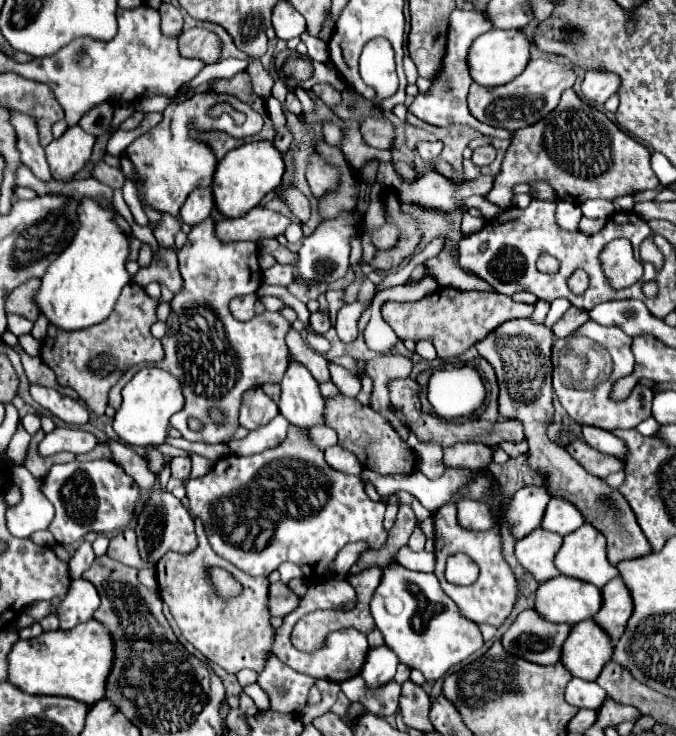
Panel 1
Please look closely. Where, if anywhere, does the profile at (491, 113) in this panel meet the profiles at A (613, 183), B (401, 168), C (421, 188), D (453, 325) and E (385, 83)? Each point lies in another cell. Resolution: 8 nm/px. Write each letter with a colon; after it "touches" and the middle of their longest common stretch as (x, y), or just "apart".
A: touches (547, 113)
B: apart
C: apart
D: apart
E: apart

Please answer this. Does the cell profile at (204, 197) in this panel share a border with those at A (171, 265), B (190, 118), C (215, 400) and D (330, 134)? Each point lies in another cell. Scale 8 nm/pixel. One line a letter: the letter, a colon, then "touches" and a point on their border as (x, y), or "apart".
A: apart
B: touches (189, 194)
C: touches (201, 221)
D: apart

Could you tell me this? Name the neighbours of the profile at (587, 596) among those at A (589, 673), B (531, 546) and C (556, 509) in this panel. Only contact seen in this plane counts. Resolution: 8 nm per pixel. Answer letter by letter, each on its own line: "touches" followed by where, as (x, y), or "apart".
A: touches (581, 620)
B: touches (547, 579)
C: apart

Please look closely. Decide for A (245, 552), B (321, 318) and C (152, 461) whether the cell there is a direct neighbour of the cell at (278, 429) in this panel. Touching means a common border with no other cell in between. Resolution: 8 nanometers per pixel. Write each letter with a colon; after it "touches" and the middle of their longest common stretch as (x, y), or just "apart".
A: touches (265, 449)
B: apart
C: apart

